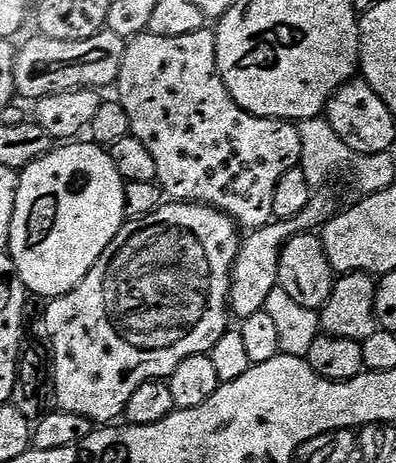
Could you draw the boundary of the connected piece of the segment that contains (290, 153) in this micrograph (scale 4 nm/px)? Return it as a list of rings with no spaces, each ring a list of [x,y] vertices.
[[[214,30],[185,33],[185,37],[136,35],[125,49],[118,87],[117,101],[125,113],[129,113],[131,134],[153,153],[157,182],[168,200],[216,207],[218,211],[227,212],[230,219],[248,232],[272,222],[273,192],[277,189],[277,181],[281,181],[289,169],[299,166],[299,129],[294,122],[285,119],[259,119],[233,101],[217,69]]]

